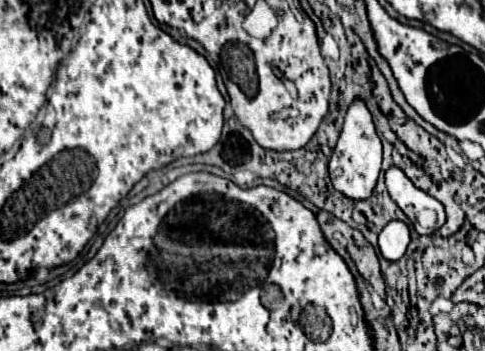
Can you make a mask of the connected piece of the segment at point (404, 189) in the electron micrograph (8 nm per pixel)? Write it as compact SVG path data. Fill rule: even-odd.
M390 166L384 174L384 180L390 198L410 218L418 234L432 234L446 222L444 206L430 194L416 188L398 166Z

